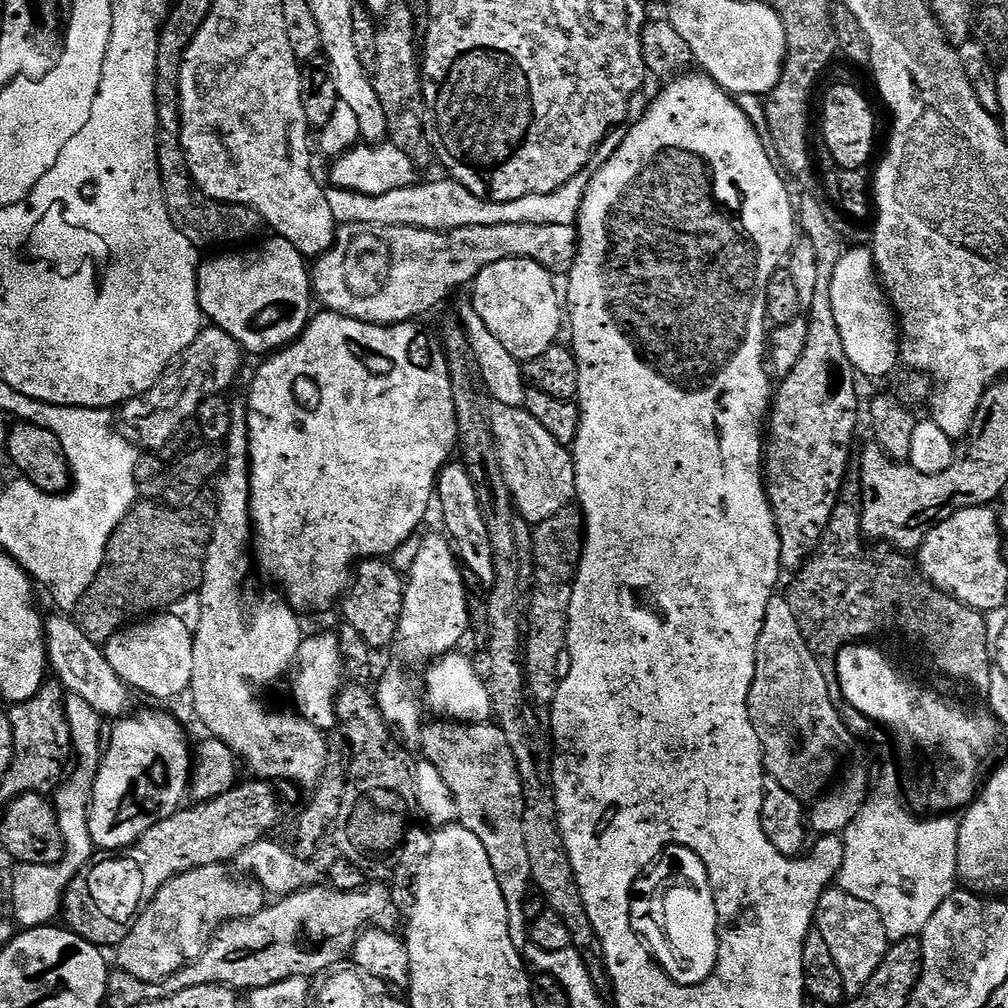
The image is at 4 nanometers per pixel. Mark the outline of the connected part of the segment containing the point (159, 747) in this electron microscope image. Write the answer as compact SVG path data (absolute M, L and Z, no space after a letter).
M144 712L125 719L124 724L112 737L107 737L104 761L96 772L96 781L91 781L92 804L88 810L89 834L92 843L100 850L119 850L129 848L136 843L150 826L165 815L164 803L168 800L168 768L164 764L191 765L194 759L193 749L188 749L188 740L184 737L184 728L172 716L163 716L160 712Z

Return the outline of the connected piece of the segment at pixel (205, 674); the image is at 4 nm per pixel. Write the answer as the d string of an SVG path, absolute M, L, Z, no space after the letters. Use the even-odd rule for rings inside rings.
M238 402L232 404L232 425L230 426L230 434L226 441L226 451L229 457L228 472L225 472L223 488L221 489L221 505L218 509L218 526L215 527L213 538L208 542L208 553L206 554L206 562L204 563L204 581L200 584L198 599L200 599L200 621L194 624L194 674L192 675L192 687L190 689L190 697L192 696L192 708L196 711L198 719L204 723L204 728L209 737L214 740L220 740L229 747L233 752L237 761L241 765L244 764L253 772L253 777L259 778L264 782L277 782L276 780L297 780L298 783L304 784L307 780L316 782L321 779L326 763L324 759L328 756L328 744L324 741L325 733L317 728L315 724L311 724L309 720L304 719L299 714L287 716L284 712L267 712L264 709L262 701L256 697L256 688L252 684L272 684L284 671L291 669L297 663L300 654L300 644L306 639L306 632L300 629L300 620L295 611L283 599L268 600L265 604L260 604L252 612L252 617L249 620L244 620L244 600L240 597L240 587L244 584L244 579L248 576L248 556L250 560L250 541L254 536L254 525L252 522L252 463L248 457L248 405L247 403Z

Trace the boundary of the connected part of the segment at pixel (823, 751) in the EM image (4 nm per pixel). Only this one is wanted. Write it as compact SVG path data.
M773 595L766 606L766 618L756 647L756 669L748 695L748 713L760 739L765 773L801 802L819 797L829 787L828 779L836 772L836 751L846 737L844 719L838 714L836 701L830 698L828 686L822 670L818 670L814 654L810 654L810 646L806 646L806 638L802 638L802 630L798 630L794 610L790 610L783 595Z

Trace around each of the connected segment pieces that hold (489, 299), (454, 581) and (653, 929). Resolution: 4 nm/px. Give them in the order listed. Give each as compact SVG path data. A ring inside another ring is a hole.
M503 260L494 262L494 266L486 266L476 276L474 283L471 285L470 302L476 307L476 313L486 322L490 334L514 354L514 358L521 362L538 358L538 354L546 354L552 345L557 343L560 332L560 304L562 308L562 296L556 293L557 281L552 273L542 267L538 262L529 260Z
M447 535L423 537L411 568L406 572L404 613L400 619L399 639L408 643L416 656L427 662L455 653L464 635L469 635L471 614L468 613L470 589L465 584L466 572Z
M677 844L665 847L654 863L641 875L632 887L632 905L630 906L634 930L648 946L660 967L663 968L675 984L691 986L700 984L716 969L718 946L720 945L720 923L710 878L706 866L694 850Z

